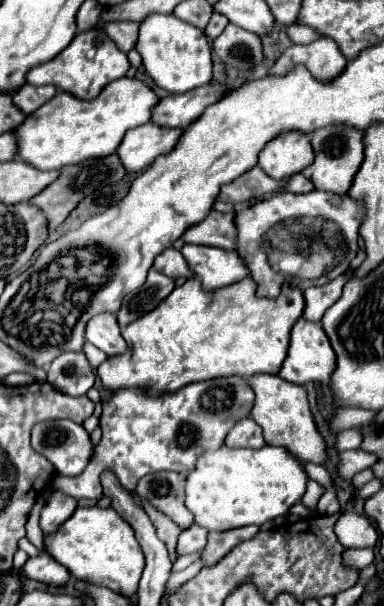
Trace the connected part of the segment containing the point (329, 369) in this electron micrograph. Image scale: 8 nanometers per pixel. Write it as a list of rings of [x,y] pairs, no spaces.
[[[300,316],[298,322],[292,326],[290,350],[288,350],[286,360],[280,366],[278,376],[288,382],[294,382],[294,384],[306,384],[306,382],[328,384],[334,368],[336,368],[336,354],[330,346],[326,332],[322,330],[322,324],[320,322],[306,322],[306,318]]]

